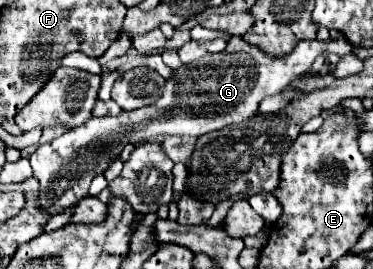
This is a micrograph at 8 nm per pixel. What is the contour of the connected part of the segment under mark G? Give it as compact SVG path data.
M342 35L326 41L306 39L300 41L292 53L272 59L260 49L248 45L242 37L232 37L222 53L206 55L200 61L176 69L166 81L164 95L158 103L134 111L122 111L118 117L92 117L88 123L66 131L46 145L40 145L30 157L34 177L40 181L40 207L50 211L50 215L58 215L82 201L88 195L90 181L104 173L128 143L140 145L158 135L200 137L226 125L246 121L258 111L264 97L284 91L290 81L308 73L314 59L326 51L344 57L352 51L352 47L346 39L342 39Z

